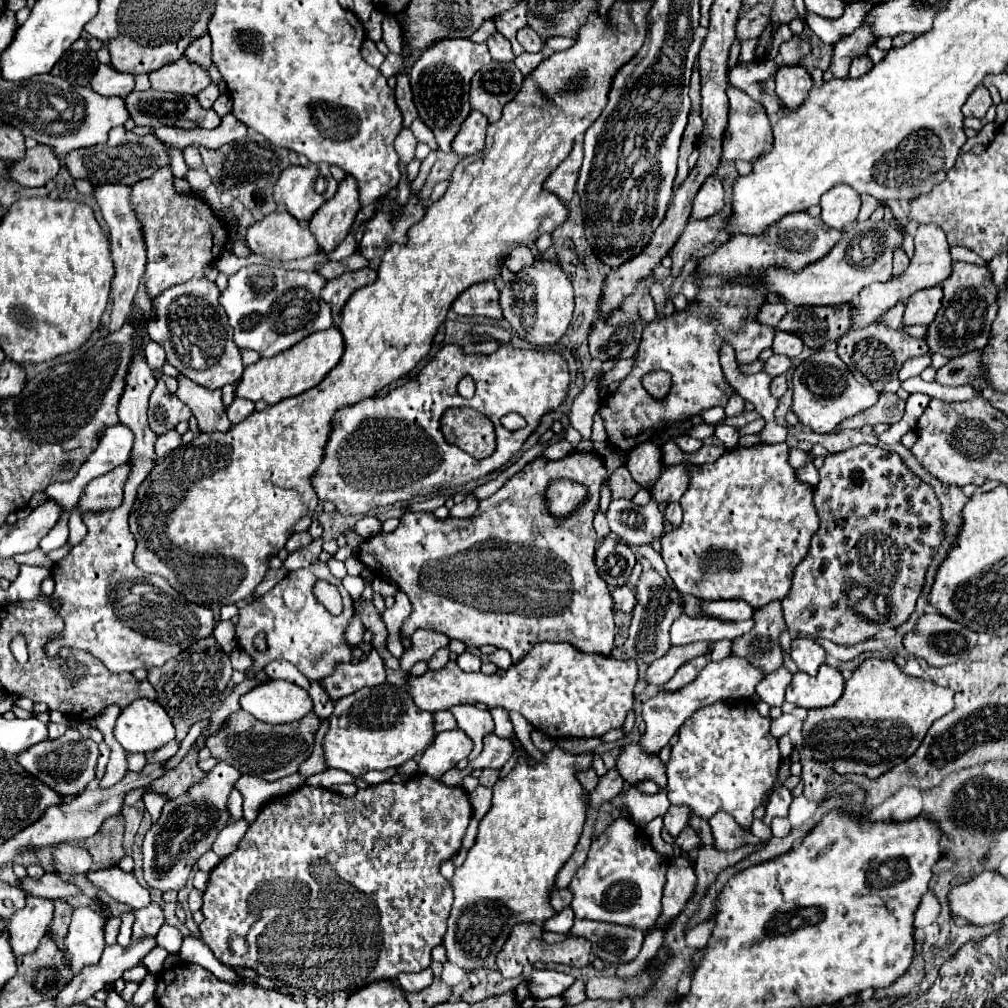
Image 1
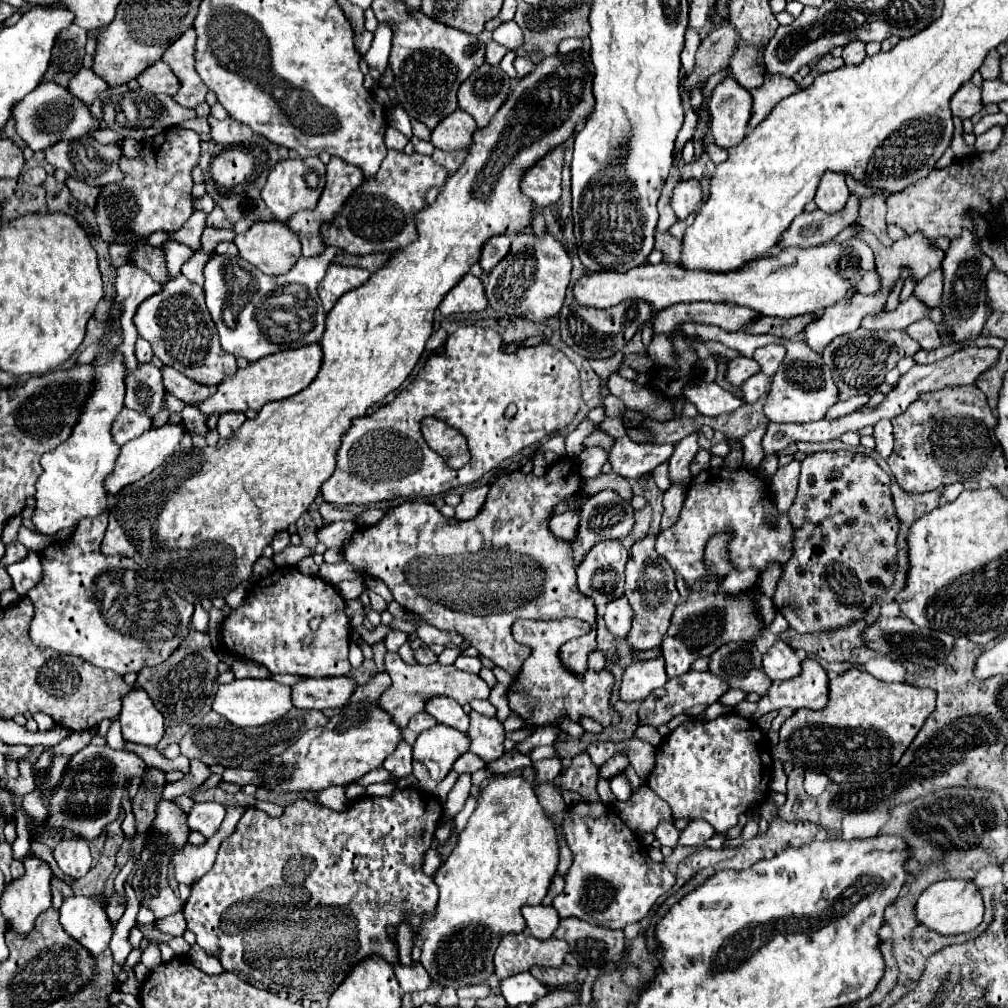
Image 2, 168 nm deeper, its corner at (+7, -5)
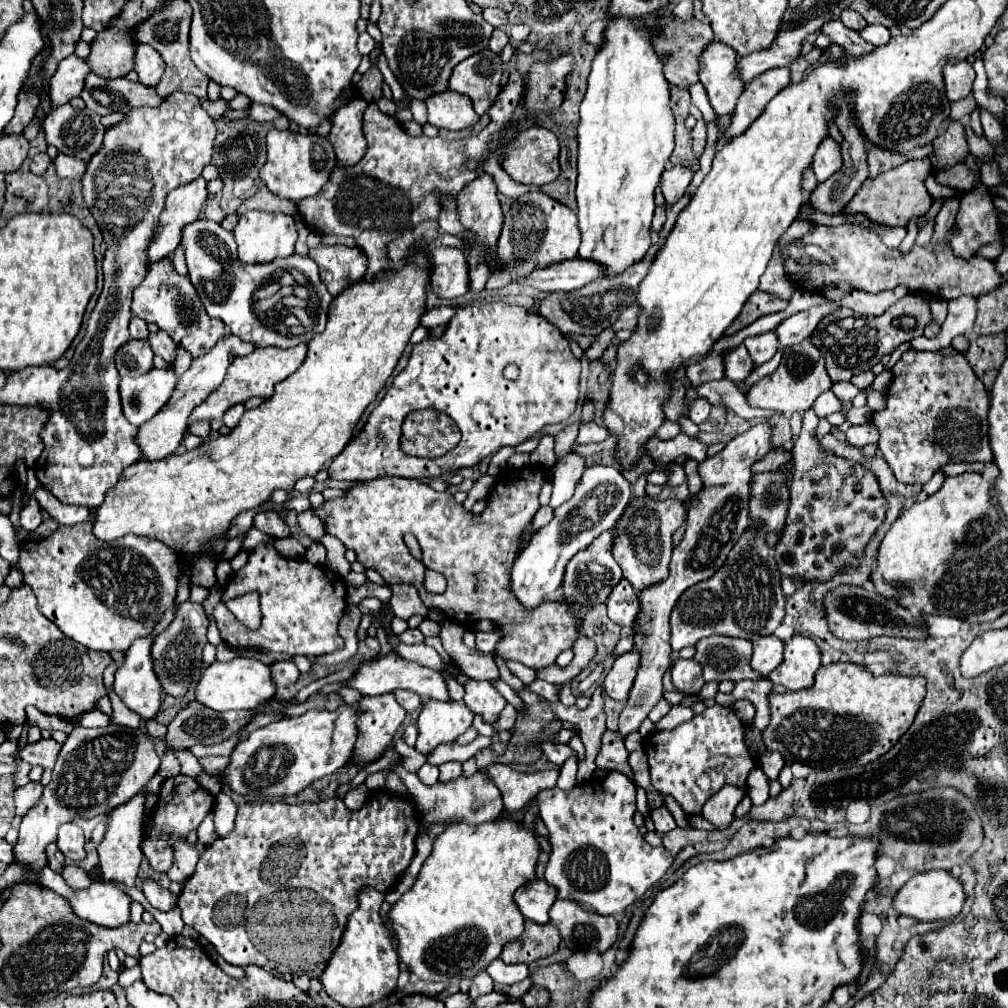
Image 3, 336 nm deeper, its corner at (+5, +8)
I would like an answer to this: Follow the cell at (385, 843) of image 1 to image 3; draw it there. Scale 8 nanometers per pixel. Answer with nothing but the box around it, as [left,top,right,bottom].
[178,790,420,978]

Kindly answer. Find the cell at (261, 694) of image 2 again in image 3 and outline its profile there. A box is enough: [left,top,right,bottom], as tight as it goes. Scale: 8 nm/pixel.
[196,658,276,712]

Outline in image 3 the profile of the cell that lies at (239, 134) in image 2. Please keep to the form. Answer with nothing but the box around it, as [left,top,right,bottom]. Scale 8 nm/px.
[248,104,280,122]

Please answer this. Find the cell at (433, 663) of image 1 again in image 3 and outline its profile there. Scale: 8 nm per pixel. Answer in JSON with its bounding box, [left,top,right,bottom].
[390,628,424,644]

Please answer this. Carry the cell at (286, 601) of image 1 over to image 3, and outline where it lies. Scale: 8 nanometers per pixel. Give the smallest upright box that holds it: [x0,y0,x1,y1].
[214,542,346,656]

